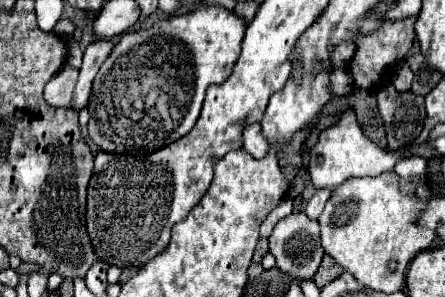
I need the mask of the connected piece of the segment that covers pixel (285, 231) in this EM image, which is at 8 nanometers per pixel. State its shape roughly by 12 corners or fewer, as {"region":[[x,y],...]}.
{"region":[[304,212],[270,234],[276,266],[312,278],[324,256],[320,226]]}

